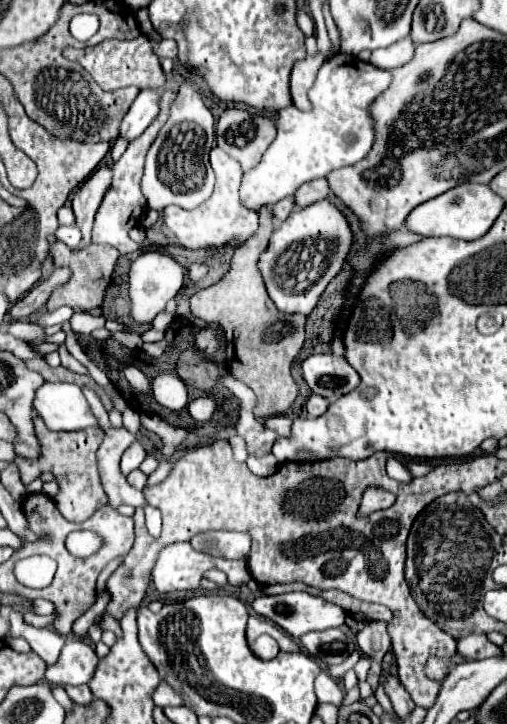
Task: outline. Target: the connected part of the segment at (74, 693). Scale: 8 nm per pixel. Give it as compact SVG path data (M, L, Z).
M69 686L65 688L65 692L69 694L69 698L81 706L87 706L89 700L93 700L93 694L91 694L91 688L89 686Z

